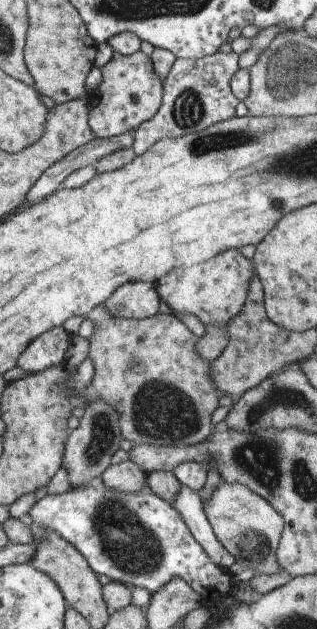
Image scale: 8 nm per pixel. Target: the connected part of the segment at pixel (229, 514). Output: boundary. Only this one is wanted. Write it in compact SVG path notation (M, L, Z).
M221 480L204 503L203 510L216 539L237 565L254 570L261 563L262 573L267 575L280 571L275 551L283 519L267 501L242 484L227 484Z

